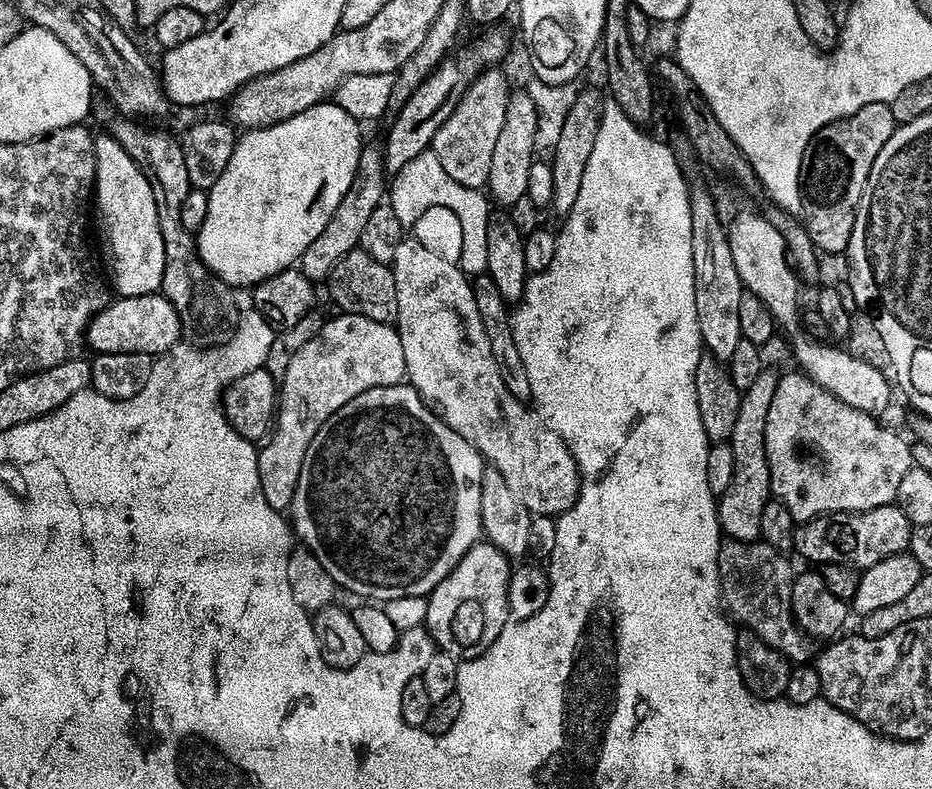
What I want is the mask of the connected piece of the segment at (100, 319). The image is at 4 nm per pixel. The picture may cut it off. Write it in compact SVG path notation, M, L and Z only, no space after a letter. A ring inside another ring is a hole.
M163 294L144 296L144 297L126 297L120 298L109 303L108 307L103 308L101 312L92 319L92 325L86 333L87 347L93 348L93 353L99 355L110 354L142 354L153 358L163 357L172 347L182 340L182 329L178 310L169 302Z

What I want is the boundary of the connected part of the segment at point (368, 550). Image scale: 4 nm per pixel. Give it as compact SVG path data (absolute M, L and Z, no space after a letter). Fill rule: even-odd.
M401 382L385 388L371 388L366 390L358 398L354 398L346 406L342 406L330 417L324 425L318 430L318 434L314 438L314 442L310 442L310 450L306 450L306 460L302 462L302 472L298 478L298 488L294 494L294 502L290 509L290 520L294 525L294 532L297 537L302 539L303 547L306 547L316 555L318 562L322 562L322 566L326 566L326 570L330 574L330 578L334 578L334 582L341 589L344 588L348 592L353 592L356 596L364 596L360 598L367 598L372 602L387 602L394 599L406 598L407 596L425 596L427 597L432 591L439 586L447 576L452 573L454 569L462 562L464 555L469 552L471 548L475 548L477 544L481 543L482 533L484 530L484 523L482 522L482 482L484 481L484 470L486 461L480 455L480 451L475 448L469 441L467 436L459 436L451 426L445 424L443 419L429 405L425 404L424 400L416 393L415 388L409 386L407 383Z

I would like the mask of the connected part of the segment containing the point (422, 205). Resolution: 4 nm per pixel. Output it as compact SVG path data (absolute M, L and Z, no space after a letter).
M431 150L407 163L393 180L393 184L392 181L390 184L388 202L398 215L398 220L402 222L404 229L414 230L423 215L432 208L451 210L462 222L462 239L464 239L456 263L469 277L483 275L488 268L488 226L492 217L489 197L479 189L466 188L454 181L454 178L443 169L436 153Z

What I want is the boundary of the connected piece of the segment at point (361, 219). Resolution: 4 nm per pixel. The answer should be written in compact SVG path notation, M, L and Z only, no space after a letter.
M365 150L361 154L358 174L354 178L354 182L350 186L346 198L342 198L342 206L338 206L334 218L330 218L330 226L326 226L326 230L322 232L322 236L315 240L312 246L307 248L306 254L301 260L300 270L309 280L313 282L325 281L335 265L345 255L359 247L364 237L366 226L370 223L370 214L374 214L374 210L378 210L378 206L385 203L386 200L384 157L383 151L380 150L376 150L376 152Z

